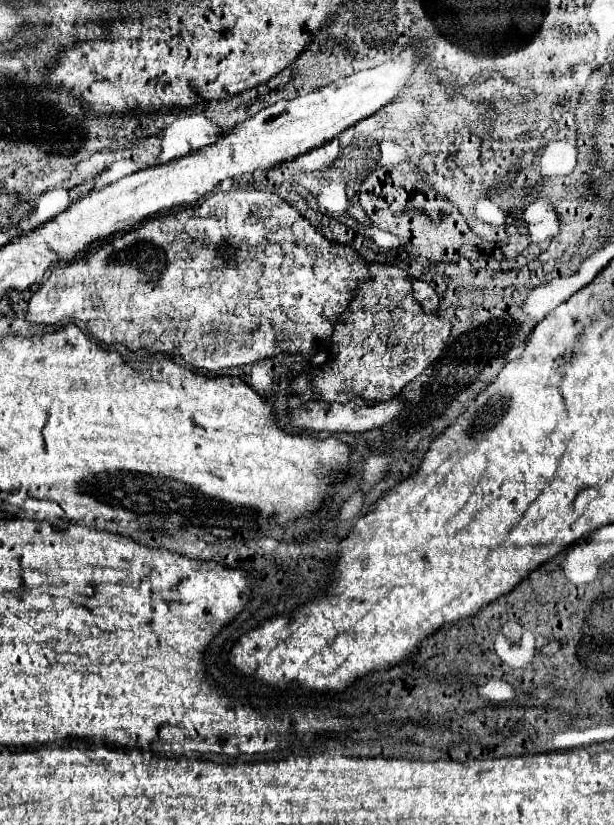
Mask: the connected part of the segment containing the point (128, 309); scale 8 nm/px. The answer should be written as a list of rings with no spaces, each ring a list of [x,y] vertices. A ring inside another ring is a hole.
[[[232,189],[228,193],[214,193],[214,195],[206,197],[200,205],[196,203],[192,207],[178,207],[178,209],[172,209],[164,215],[148,219],[136,231],[128,231],[122,237],[110,237],[94,253],[90,253],[70,265],[56,265],[56,269],[50,273],[50,277],[32,295],[28,311],[26,311],[26,321],[46,323],[46,325],[58,323],[64,319],[84,321],[88,331],[108,345],[118,341],[118,343],[124,343],[130,351],[144,349],[148,353],[168,353],[174,357],[182,357],[194,369],[216,371],[216,369],[224,369],[224,367],[242,367],[242,365],[278,355],[280,351],[300,351],[302,355],[310,357],[314,353],[316,341],[330,339],[330,333],[338,321],[338,315],[348,307],[348,301],[354,297],[354,289],[362,283],[362,279],[370,279],[370,277],[372,277],[372,273],[368,271],[366,261],[354,249],[326,241],[310,225],[310,221],[306,221],[292,205],[288,205],[278,195],[262,193],[262,191]],[[262,229],[282,229],[282,231],[272,231],[272,233],[262,235],[260,233]]]

